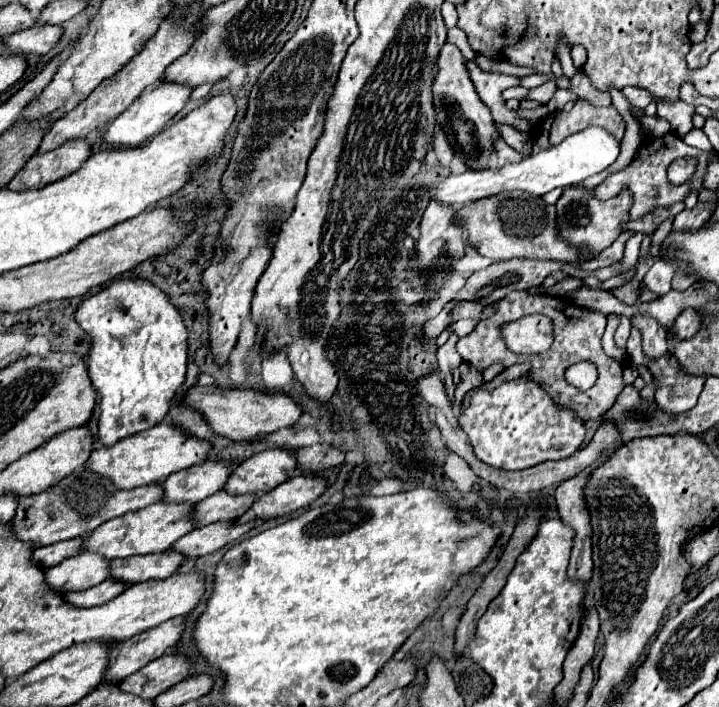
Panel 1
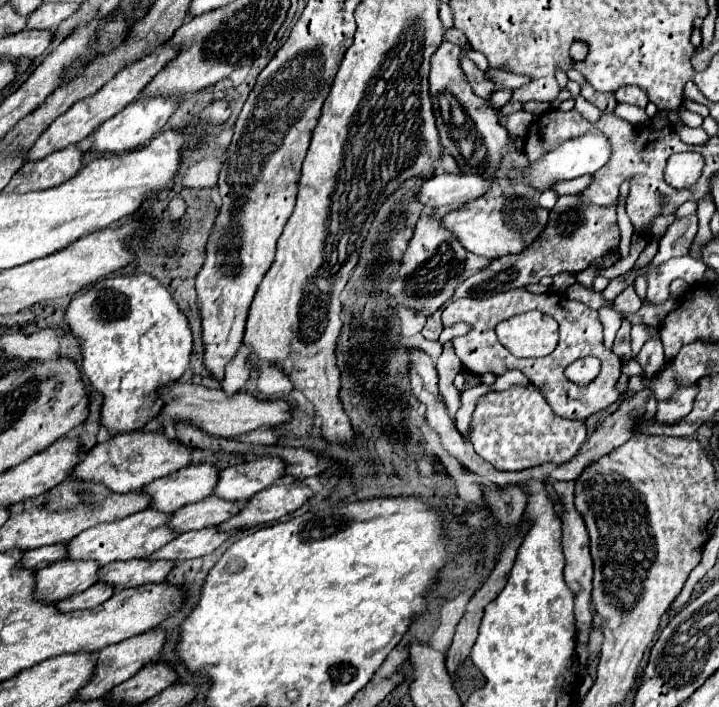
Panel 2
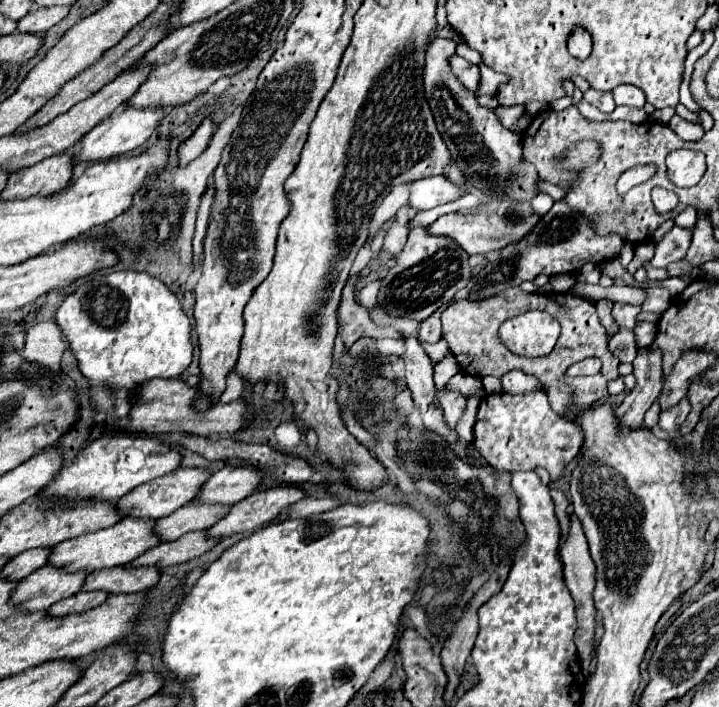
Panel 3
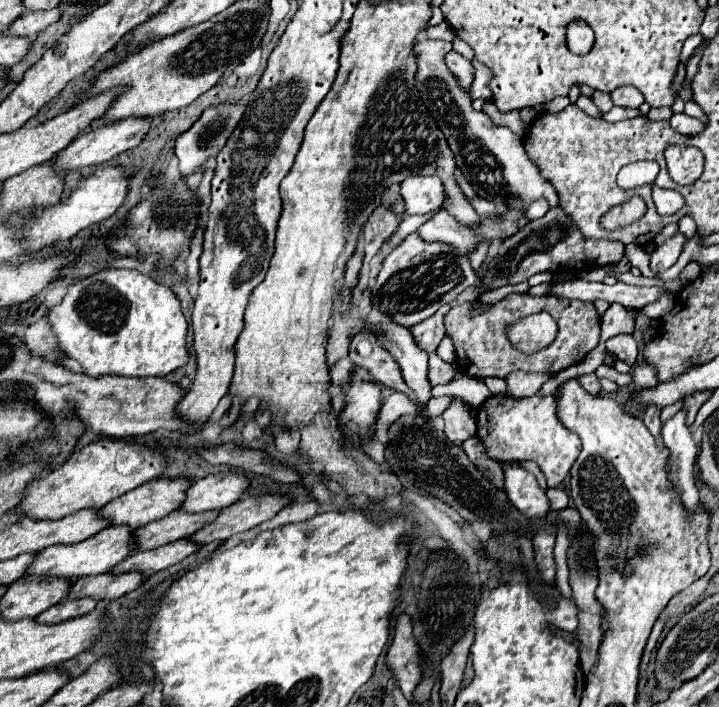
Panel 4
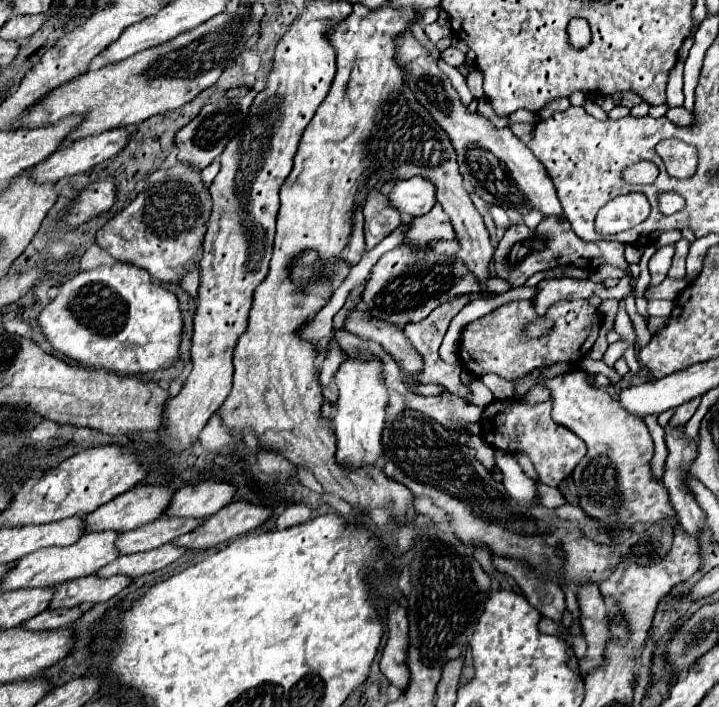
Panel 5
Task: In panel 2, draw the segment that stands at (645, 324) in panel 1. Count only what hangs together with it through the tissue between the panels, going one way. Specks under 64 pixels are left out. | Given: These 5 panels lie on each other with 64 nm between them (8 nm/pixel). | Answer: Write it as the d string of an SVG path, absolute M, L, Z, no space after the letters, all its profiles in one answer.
M654 330L652 336L646 340L646 344L642 346L642 350L640 350L636 360L644 368L646 378L654 376L664 366L666 358L664 358L664 348L662 348L662 340L660 340L660 332L658 330Z

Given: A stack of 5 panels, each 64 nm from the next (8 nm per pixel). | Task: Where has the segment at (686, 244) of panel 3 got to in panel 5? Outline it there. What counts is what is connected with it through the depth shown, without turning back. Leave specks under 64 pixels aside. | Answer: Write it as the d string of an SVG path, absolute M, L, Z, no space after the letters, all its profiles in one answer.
M674 244L664 246L664 248L658 248L658 250L654 252L654 256L652 256L650 262L648 262L648 270L650 270L650 276L652 276L650 286L656 286L656 284L660 284L660 280L666 278L668 268L670 268L670 264L672 264L674 252L676 252L676 246L674 246Z

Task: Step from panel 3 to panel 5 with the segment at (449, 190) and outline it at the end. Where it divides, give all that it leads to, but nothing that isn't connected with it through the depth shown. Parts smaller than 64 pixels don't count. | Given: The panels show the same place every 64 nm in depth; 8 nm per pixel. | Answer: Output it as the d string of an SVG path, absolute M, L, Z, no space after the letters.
M420 176L398 180L388 200L394 208L398 208L404 216L422 216L432 210L436 200L436 186L430 180Z

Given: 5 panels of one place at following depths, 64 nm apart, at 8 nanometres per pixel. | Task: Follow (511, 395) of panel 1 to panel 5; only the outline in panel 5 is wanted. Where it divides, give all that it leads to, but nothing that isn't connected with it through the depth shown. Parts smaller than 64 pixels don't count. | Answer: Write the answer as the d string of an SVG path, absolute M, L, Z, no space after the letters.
M510 398L492 400L482 410L480 428L482 428L482 438L488 446L508 454L526 454L534 462L540 480L548 486L558 486L564 480L564 476L568 476L570 470L580 462L580 458L586 452L586 446L574 432L556 424L550 416L550 410L552 410L552 400L534 406Z

